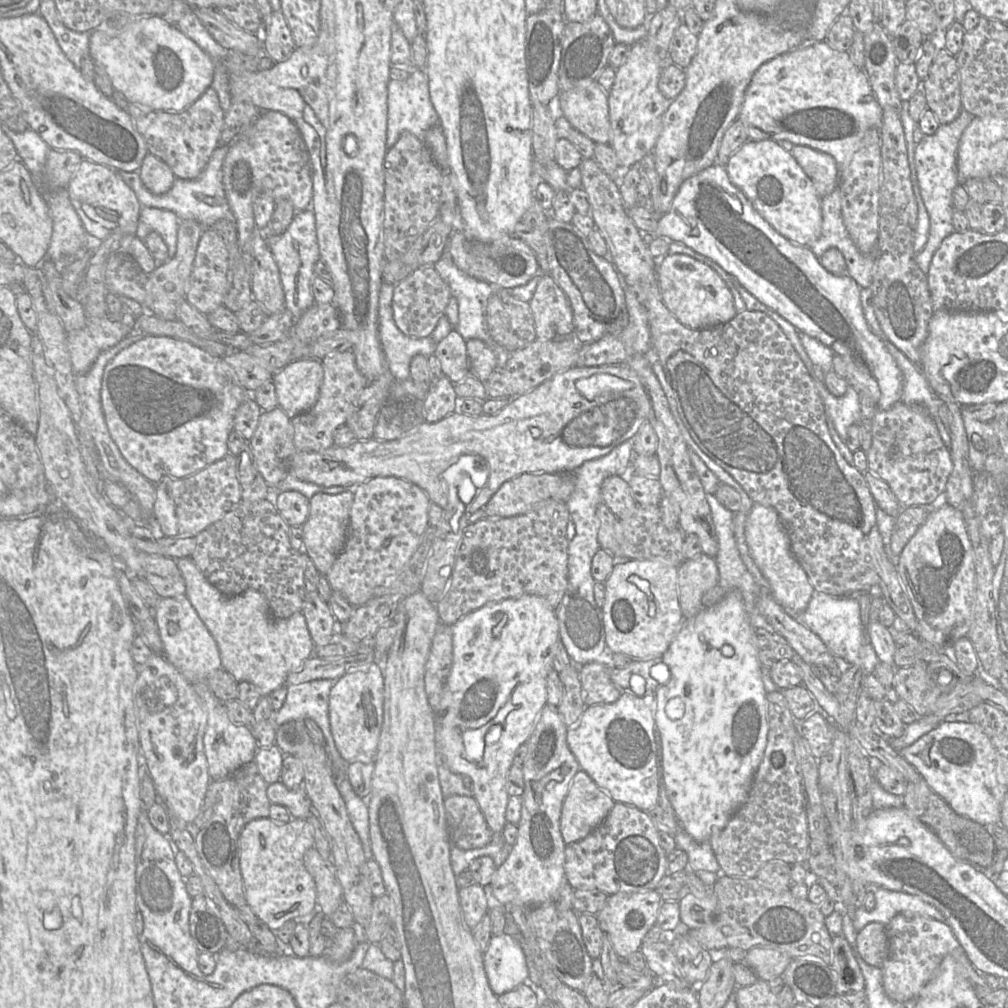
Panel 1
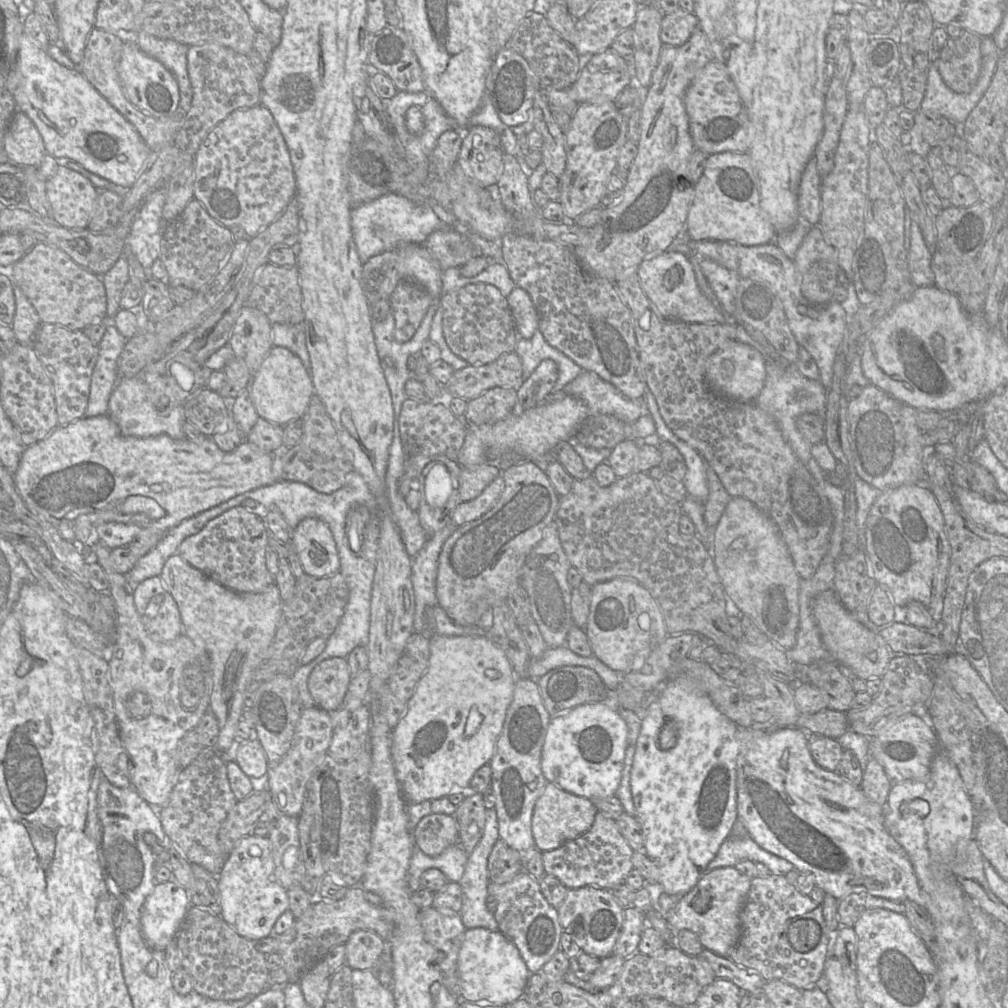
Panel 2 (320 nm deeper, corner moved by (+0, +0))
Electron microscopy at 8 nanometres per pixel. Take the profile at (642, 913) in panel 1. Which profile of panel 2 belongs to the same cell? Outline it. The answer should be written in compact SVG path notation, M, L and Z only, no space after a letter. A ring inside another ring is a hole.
M592 886L568 889L557 912L561 927L573 935L582 952L599 959L613 955L624 920L624 908L609 890ZM576 925L580 925L580 928L576 928Z

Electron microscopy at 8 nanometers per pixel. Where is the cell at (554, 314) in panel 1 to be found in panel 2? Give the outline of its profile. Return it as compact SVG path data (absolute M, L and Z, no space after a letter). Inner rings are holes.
M516 286L507 300L519 337L530 339L538 330L538 316L530 295Z

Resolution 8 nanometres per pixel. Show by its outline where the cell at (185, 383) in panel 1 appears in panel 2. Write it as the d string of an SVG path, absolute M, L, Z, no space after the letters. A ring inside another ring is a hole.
M141 376L119 379L109 398L108 415L124 436L146 438L164 434L176 440L184 438L184 405L173 408L167 416L161 416L149 401L148 387Z

